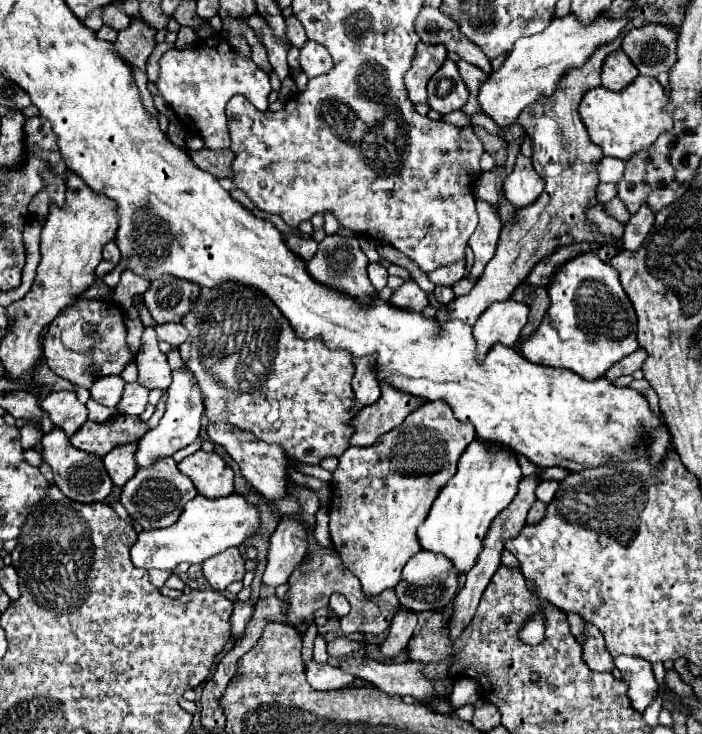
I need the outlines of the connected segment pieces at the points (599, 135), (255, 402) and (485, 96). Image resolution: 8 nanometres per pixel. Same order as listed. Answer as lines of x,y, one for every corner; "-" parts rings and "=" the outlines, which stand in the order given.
638,76
630,86
620,92
606,90
602,86
592,88
580,102
580,116
588,128
590,140
602,148
604,156
620,160
632,158
632,154
652,146
656,138
672,130
672,114
668,114
670,96
664,92
660,82
652,76
=
228,282
222,284
218,288
202,288
200,296
196,298
194,310
182,320
182,324
188,328
188,340
184,344
178,346
178,352
182,356
182,360
186,362
186,368
196,376
202,392
204,392
204,406
206,406
206,416
210,422
228,422
240,430
248,430
252,434
256,434
256,438
268,442
268,444
276,444
282,446
286,450
286,454
296,460
296,462
304,462
304,464
318,464
322,458
326,456
340,456
346,448
348,448
348,438
352,436
352,428
350,428
350,420
354,418
354,414
350,412
350,408
354,406
354,392
352,392
352,376
354,376
354,364
352,364
352,356
344,350
328,350
320,338
312,338
312,340
300,340
292,326
286,322
286,318
280,314
280,310
268,300
264,298
264,294
260,290
254,290
252,286
244,286
244,284
236,284
236,282
=
572,12
564,18
552,18
544,32
534,36
524,36
514,44
508,60
492,72
492,76
480,88
478,100
486,116
490,116
498,126
510,126
518,120
526,106
532,106
538,96
550,98
564,74
572,68
580,68
602,44
608,44
620,36
630,18
610,18
598,14
592,22
582,24

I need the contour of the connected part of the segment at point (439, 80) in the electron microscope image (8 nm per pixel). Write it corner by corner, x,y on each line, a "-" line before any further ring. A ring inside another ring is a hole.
446,60
442,68
428,82
428,104
440,114
460,110
468,100
468,88
464,86
456,62

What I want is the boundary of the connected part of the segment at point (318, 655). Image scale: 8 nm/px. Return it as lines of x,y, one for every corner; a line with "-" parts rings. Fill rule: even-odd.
318,634
316,640
314,640
314,660
316,660
316,662
326,662
326,660
328,660
326,638
322,638
322,634

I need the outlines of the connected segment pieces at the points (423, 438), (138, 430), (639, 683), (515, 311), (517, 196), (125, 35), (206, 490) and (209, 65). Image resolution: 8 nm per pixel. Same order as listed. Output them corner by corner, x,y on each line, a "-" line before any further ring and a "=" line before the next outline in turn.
442,400
424,402
418,410
408,414
396,430
390,430
374,442
374,446
358,448
350,446
342,456
336,472
332,474
332,506
330,506
330,536
334,550
340,552
344,566
360,580
366,598
374,598
380,592
394,588
400,580
400,572
410,556
420,552
416,528
426,520
432,502
446,482
456,474
460,454
468,444
476,440
472,424
462,424
454,418
450,406
=
116,414
106,422
86,420
84,426
70,438
70,442
84,452
106,456
112,448
124,444
136,444
148,432
148,422
140,416
=
614,658
616,668
628,684
628,696
636,712
644,712
658,694
658,684
652,674
652,664
644,658
=
516,300
494,302
474,326
474,338
478,342
478,360
490,350
492,344
502,342
504,346
514,346
518,342
520,330
528,322
528,304
=
522,152
516,158
516,166
512,174
504,180
504,194
506,198
518,206
524,208
530,202
534,202
540,192
544,190
544,180
538,176
538,172
532,166
532,160
526,158
=
132,18
130,26
118,32
118,40
114,42
116,52
122,54
122,58
128,60
128,64
134,64
144,70
144,64
156,46
154,34
156,30
148,28
138,18
=
198,450
196,454
184,458
178,468
182,474
190,476
198,494
206,498
224,498
234,492
234,472
232,468
216,454
=
212,34
200,40
194,48
172,48
160,58
160,78
156,82
158,94
172,106
182,124
200,134
208,150
230,148
228,124
224,106
234,94
246,96
258,110
268,110
268,96
272,92
268,74
260,70
250,56
240,54
222,34

